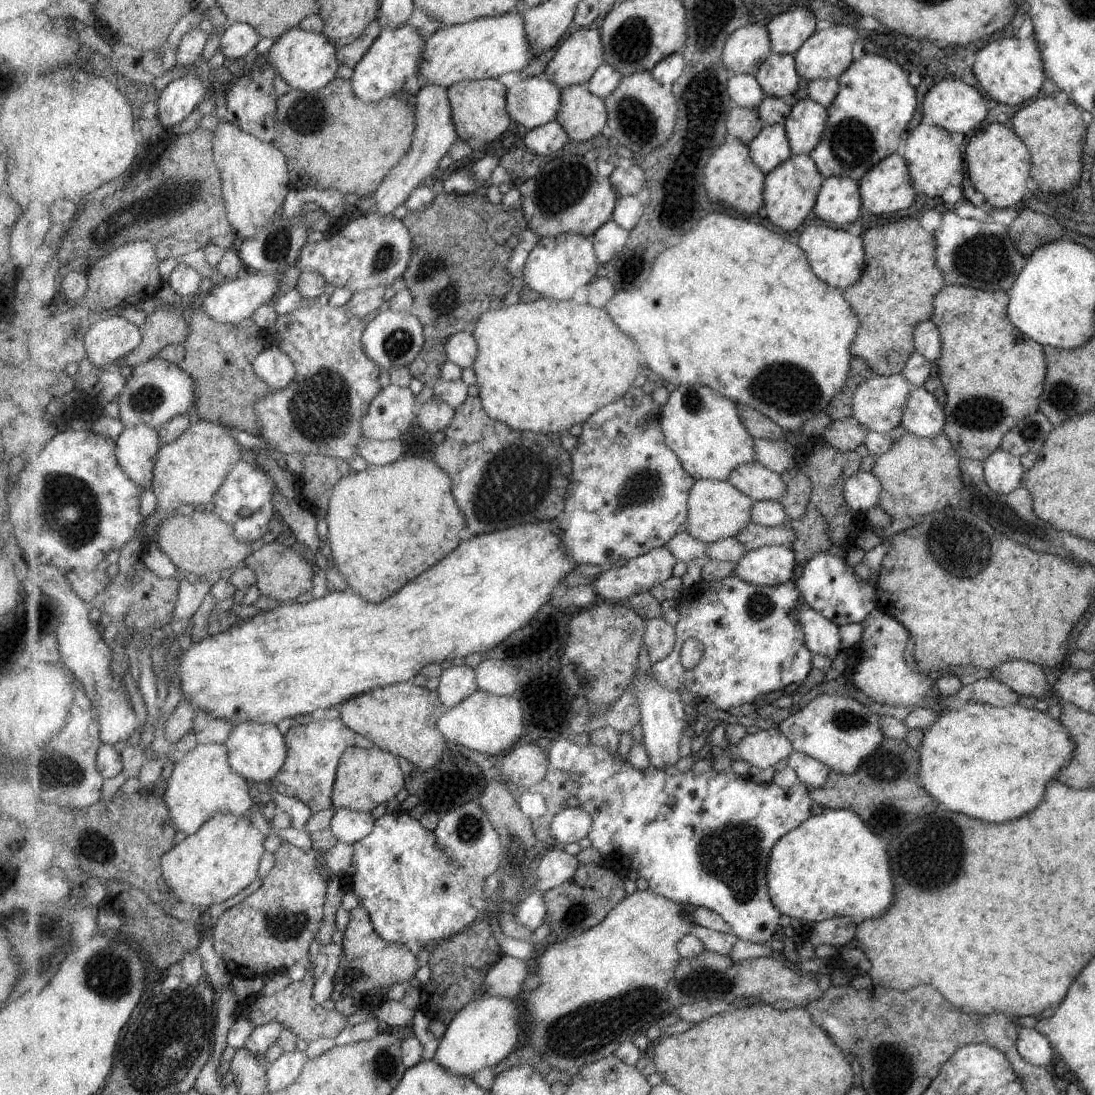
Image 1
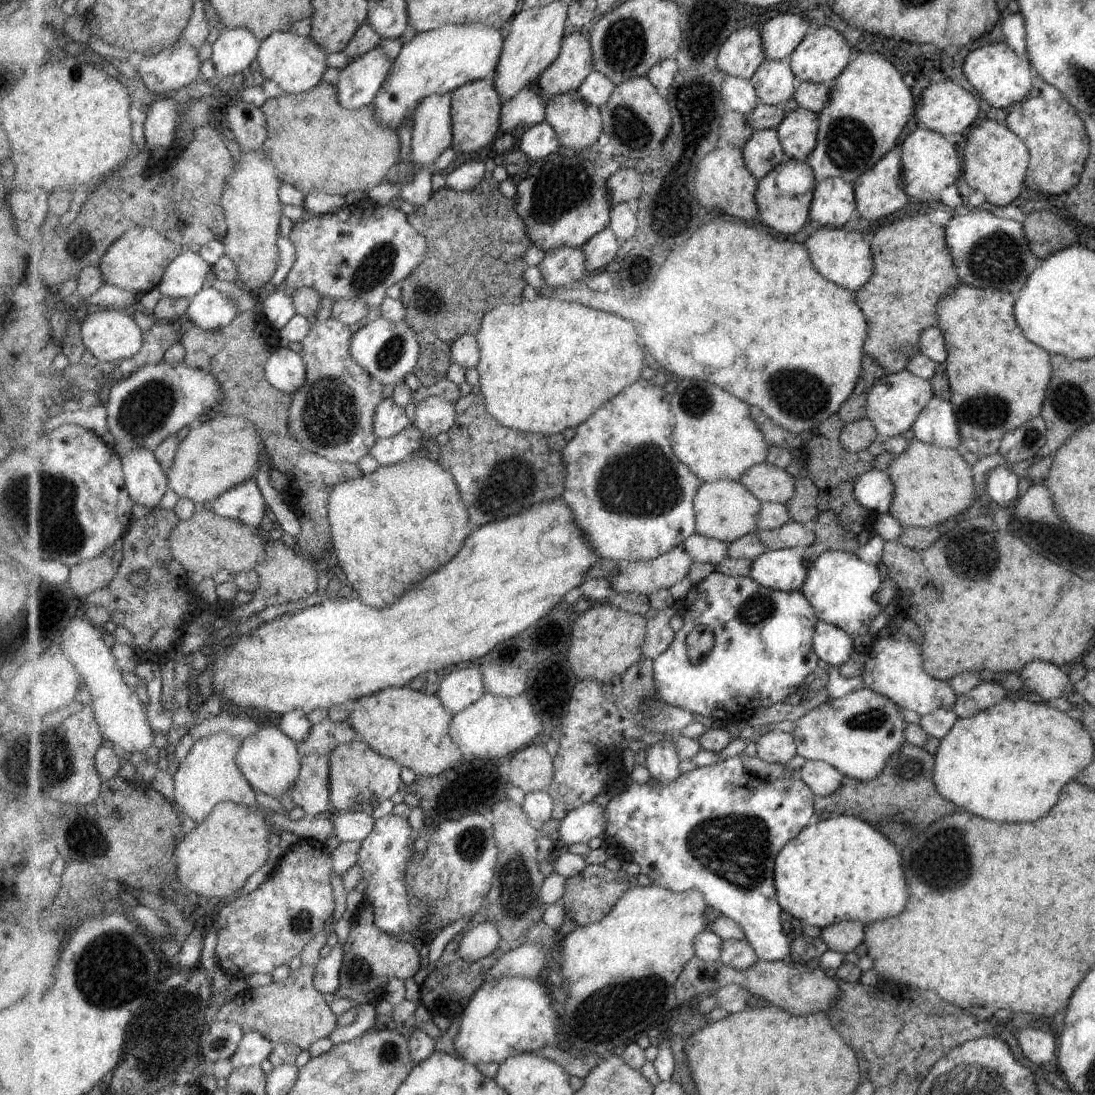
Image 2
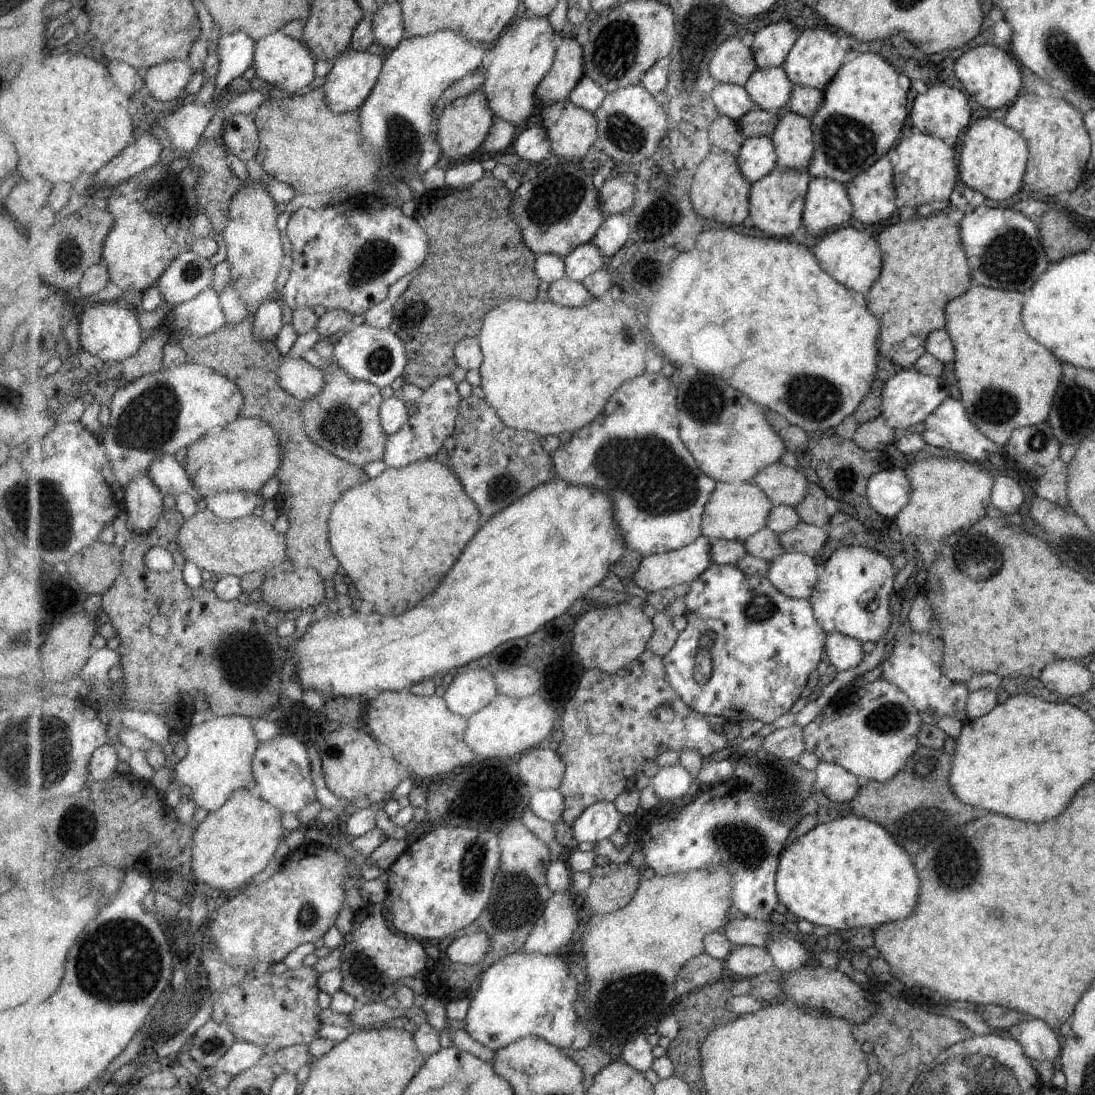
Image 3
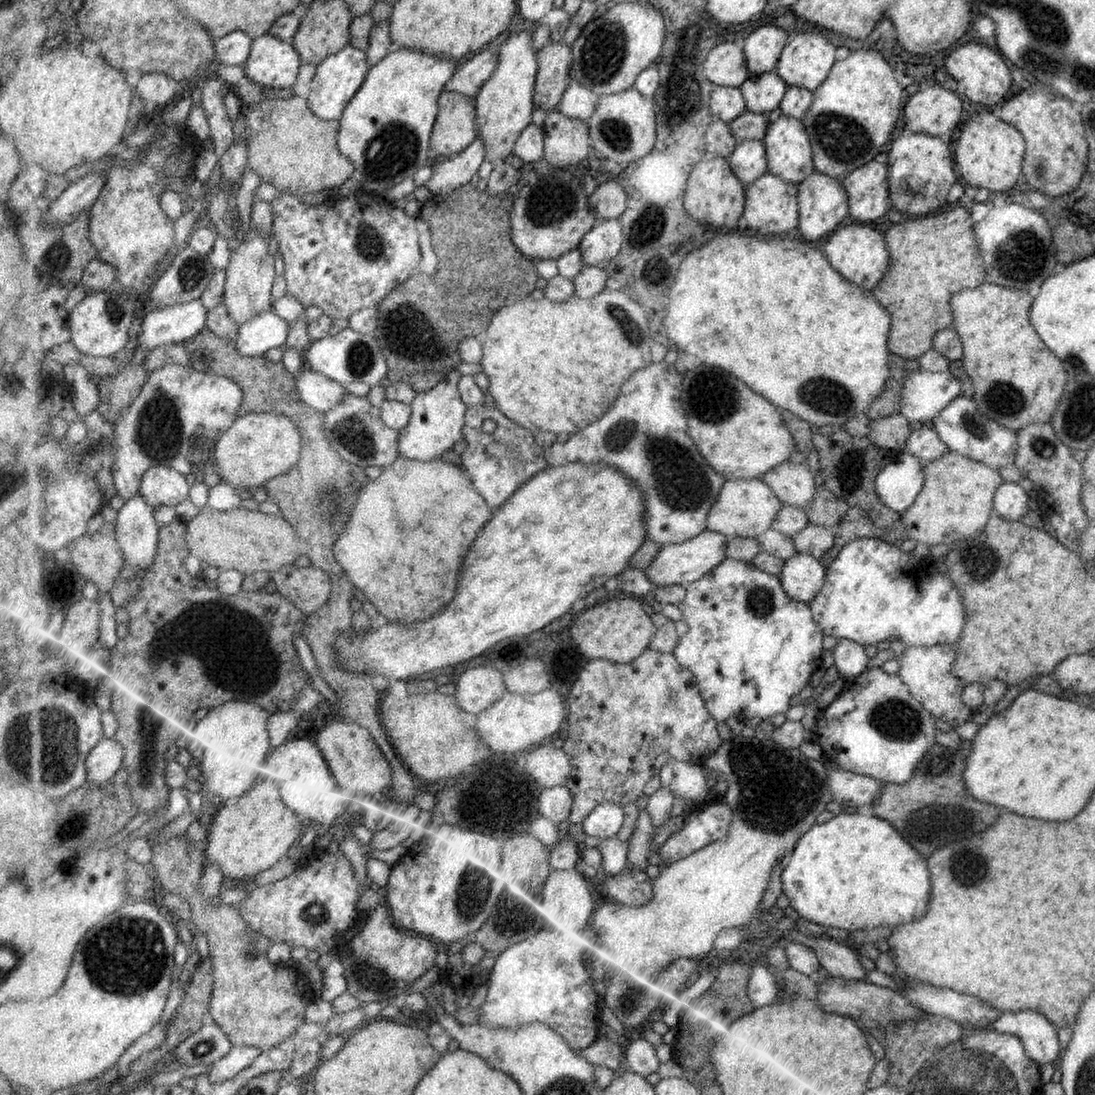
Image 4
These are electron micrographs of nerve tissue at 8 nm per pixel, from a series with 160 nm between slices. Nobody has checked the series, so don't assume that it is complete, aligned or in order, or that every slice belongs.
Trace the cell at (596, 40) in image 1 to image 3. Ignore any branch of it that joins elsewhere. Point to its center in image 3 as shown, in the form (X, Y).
(569, 69)

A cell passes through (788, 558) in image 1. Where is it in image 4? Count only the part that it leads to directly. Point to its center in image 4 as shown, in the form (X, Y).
(803, 576)

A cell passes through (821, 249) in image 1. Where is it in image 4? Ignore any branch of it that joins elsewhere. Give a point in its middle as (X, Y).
(860, 253)

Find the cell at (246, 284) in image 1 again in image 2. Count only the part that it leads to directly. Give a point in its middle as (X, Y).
(211, 310)

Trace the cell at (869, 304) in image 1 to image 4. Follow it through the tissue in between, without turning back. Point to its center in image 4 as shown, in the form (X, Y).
(931, 257)

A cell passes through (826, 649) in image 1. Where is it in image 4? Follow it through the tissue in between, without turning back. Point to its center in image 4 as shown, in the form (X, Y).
(848, 658)

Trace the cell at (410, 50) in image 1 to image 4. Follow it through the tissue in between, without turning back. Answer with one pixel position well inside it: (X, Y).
(338, 78)

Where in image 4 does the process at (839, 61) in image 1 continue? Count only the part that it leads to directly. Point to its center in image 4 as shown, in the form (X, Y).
(806, 62)

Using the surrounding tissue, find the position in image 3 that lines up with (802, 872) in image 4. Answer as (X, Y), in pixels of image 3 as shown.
(805, 874)

